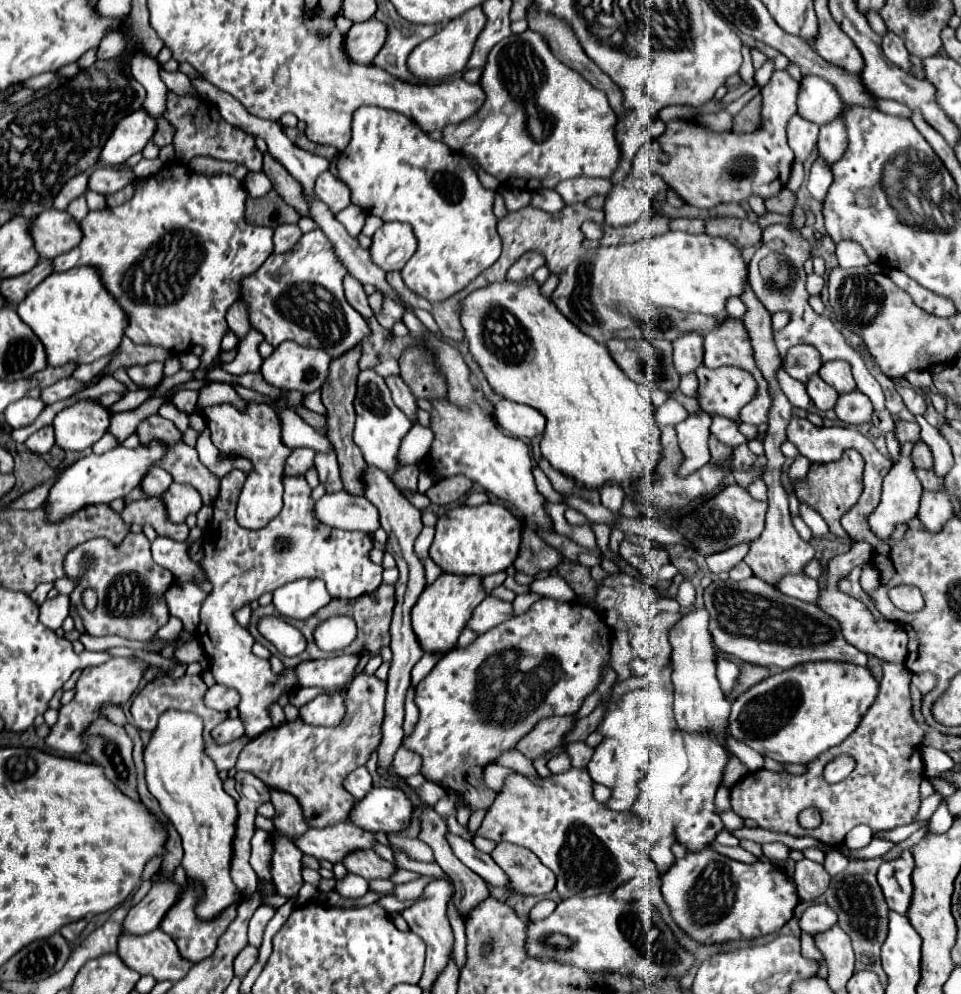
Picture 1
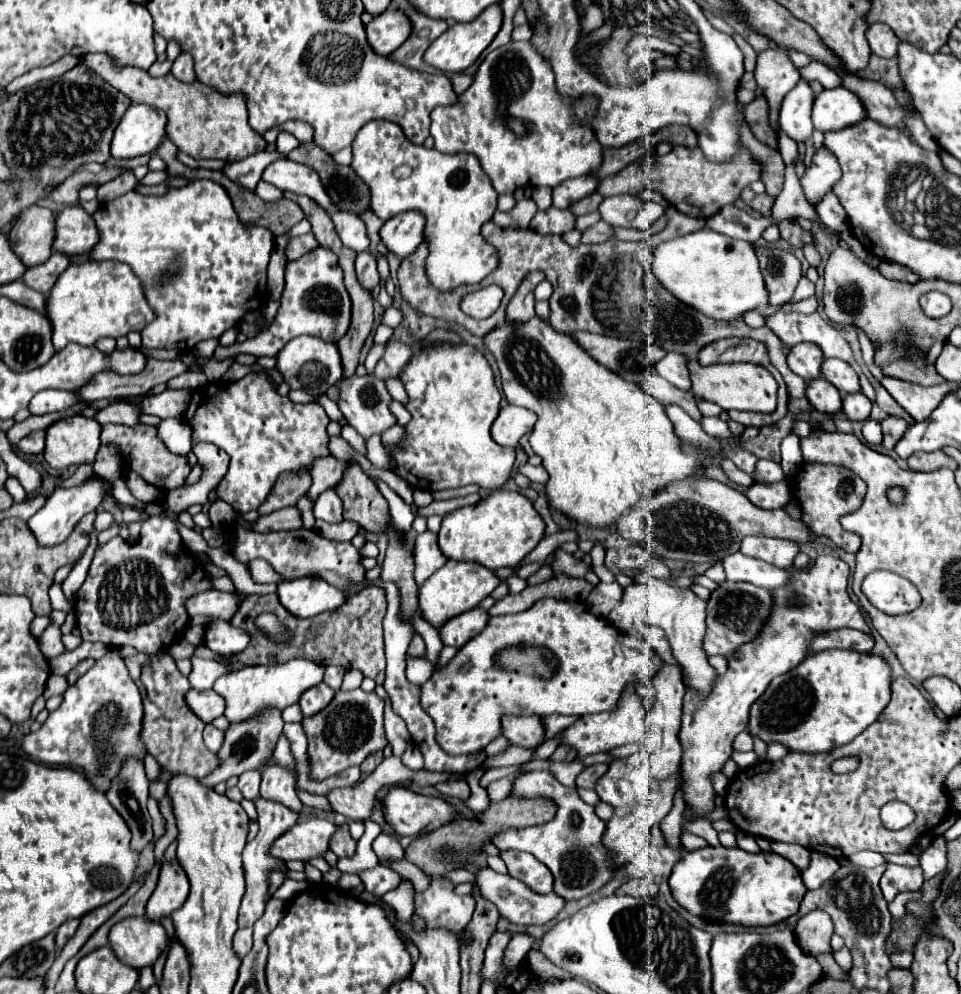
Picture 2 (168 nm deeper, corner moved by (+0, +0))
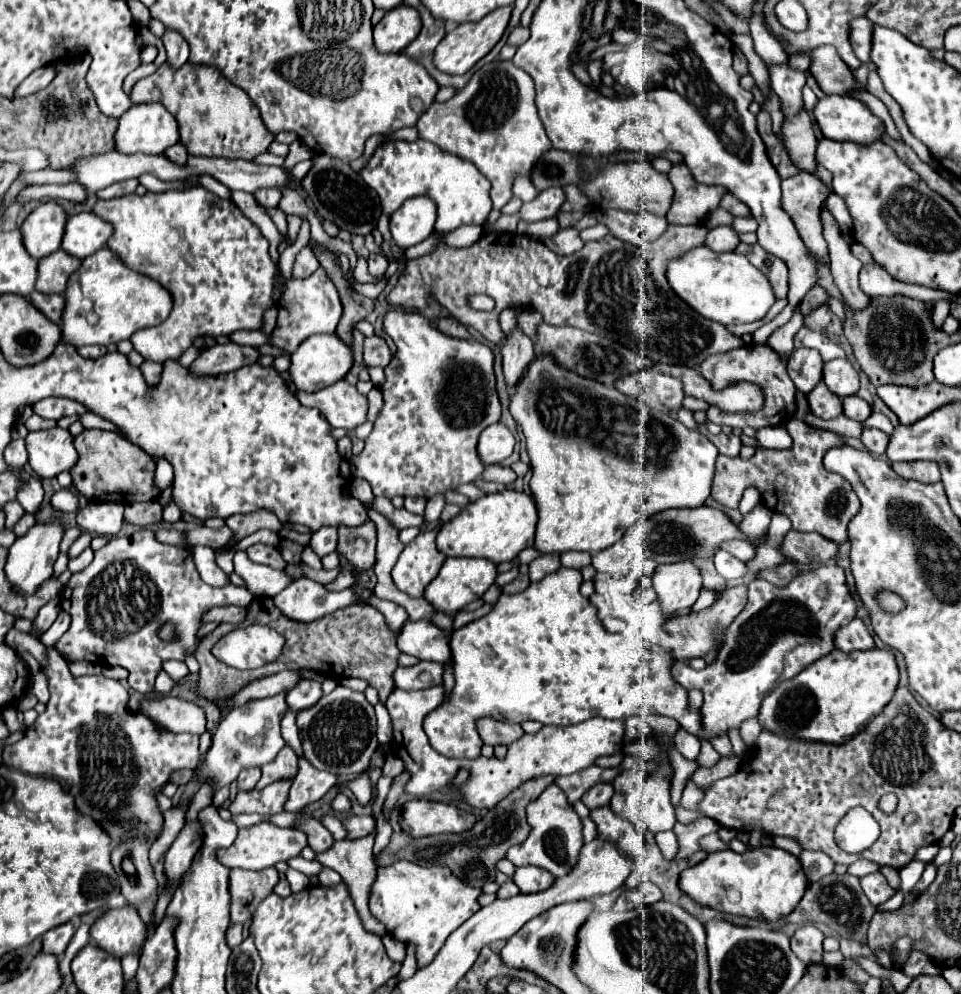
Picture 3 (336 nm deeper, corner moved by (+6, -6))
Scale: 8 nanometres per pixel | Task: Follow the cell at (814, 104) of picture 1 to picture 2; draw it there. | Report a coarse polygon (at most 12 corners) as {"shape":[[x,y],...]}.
{"shape":[[847,88],[815,96],[813,126],[843,130],[867,118]]}

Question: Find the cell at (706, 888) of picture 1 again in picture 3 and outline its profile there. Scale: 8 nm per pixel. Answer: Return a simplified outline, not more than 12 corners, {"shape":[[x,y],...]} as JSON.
{"shape":[[775,846],[713,852],[681,872],[701,906],[777,922],[807,890]]}

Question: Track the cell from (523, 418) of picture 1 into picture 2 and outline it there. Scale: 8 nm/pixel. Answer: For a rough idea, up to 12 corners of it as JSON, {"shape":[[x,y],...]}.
{"shape":[[513,404],[491,426],[499,446],[515,448],[533,430],[535,414]]}

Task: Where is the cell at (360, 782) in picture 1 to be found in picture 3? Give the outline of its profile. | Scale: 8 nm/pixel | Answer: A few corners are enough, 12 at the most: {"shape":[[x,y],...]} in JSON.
{"shape":[[299,756],[299,774],[285,802],[299,812],[337,784],[321,772]]}

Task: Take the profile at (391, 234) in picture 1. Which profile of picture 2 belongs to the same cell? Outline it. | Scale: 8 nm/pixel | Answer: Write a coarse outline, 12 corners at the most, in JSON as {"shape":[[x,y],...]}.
{"shape":[[407,210],[383,224],[383,244],[405,258],[425,240],[425,216]]}

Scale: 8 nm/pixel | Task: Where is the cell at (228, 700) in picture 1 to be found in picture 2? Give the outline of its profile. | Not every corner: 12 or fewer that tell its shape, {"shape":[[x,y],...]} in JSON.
{"shape":[[189,690],[185,702],[203,722],[223,714],[223,698],[213,690]]}

